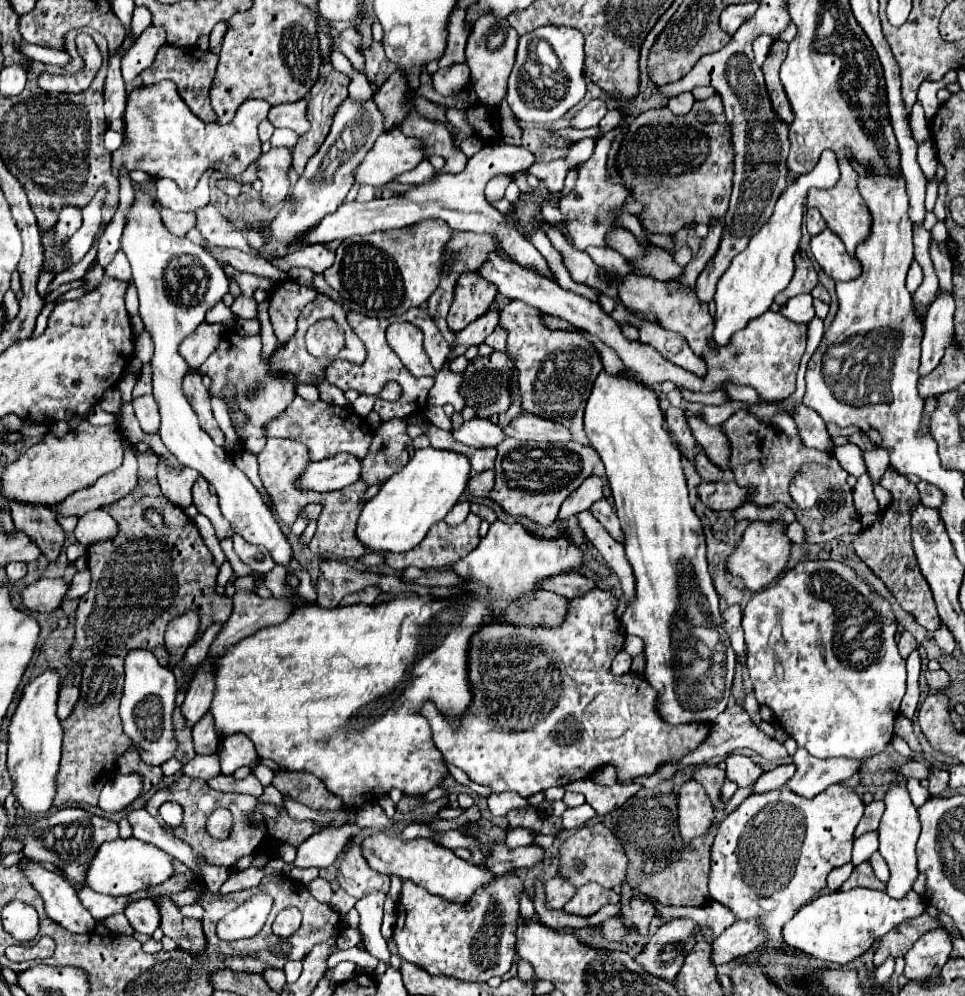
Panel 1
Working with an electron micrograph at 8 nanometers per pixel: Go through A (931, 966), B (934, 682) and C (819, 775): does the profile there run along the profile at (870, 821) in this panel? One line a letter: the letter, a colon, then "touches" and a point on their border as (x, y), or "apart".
A: apart
B: apart
C: apart

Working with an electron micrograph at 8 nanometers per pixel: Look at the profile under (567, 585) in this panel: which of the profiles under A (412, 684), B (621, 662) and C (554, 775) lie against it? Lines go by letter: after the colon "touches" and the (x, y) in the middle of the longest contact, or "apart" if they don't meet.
A: touches (552, 576)
B: apart
C: touches (582, 594)

